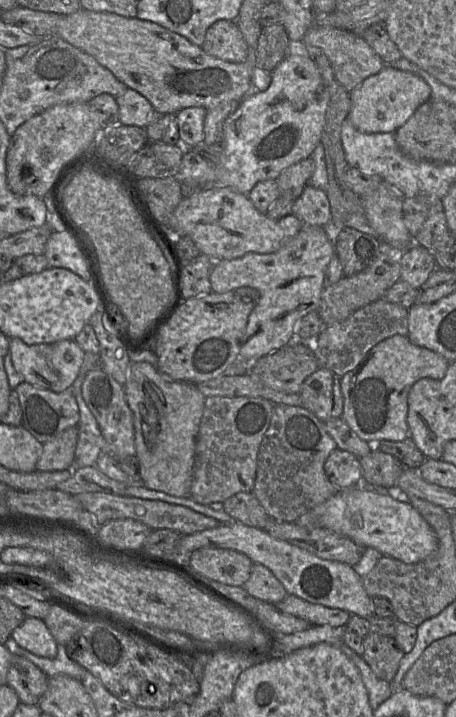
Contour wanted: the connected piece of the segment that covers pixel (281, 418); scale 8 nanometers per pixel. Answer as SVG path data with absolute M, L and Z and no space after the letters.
M275 404L269 427L257 457L253 491L266 513L278 522L295 522L301 515L324 503L338 489L329 481L324 463L337 448L336 442L320 421L301 406Z

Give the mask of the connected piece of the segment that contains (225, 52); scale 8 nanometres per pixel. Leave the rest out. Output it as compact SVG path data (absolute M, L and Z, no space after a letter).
M218 20L209 26L200 47L206 54L227 62L242 63L247 58L247 44L233 20Z

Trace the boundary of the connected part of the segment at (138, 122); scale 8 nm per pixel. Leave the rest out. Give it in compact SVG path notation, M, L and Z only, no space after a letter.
M127 91L115 97L119 106L120 124L146 128L154 114L151 103L137 91Z

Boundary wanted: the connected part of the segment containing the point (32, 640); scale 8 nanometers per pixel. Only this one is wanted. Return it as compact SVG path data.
M26 617L11 635L17 645L43 658L55 658L57 643L42 619Z

